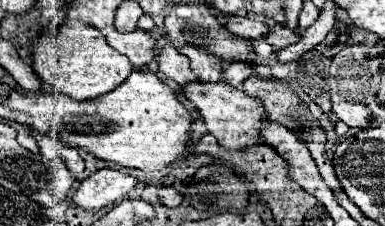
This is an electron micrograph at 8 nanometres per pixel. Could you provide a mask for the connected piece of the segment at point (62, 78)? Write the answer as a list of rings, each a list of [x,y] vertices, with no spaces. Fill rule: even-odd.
[[[66,19],[56,33],[40,33],[32,47],[32,57],[32,67],[42,81],[78,101],[96,99],[116,89],[132,71],[132,63],[114,51],[96,27],[84,25],[78,19]]]

